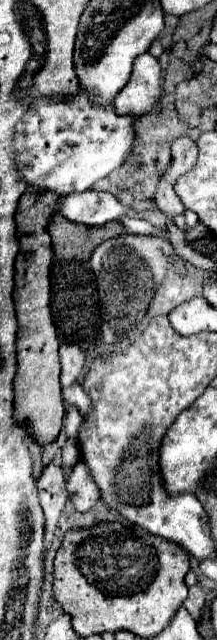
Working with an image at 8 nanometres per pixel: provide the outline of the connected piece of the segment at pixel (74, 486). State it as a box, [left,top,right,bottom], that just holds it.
[67,461,99,511]

